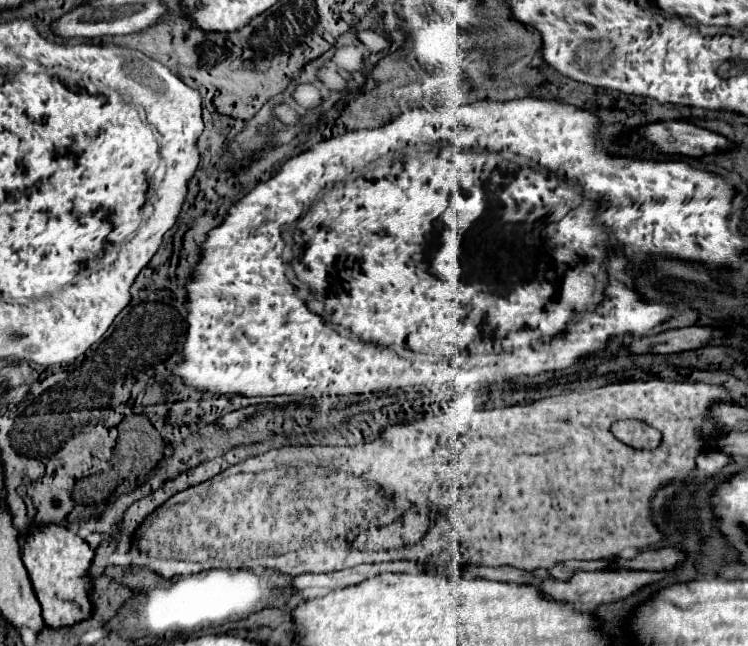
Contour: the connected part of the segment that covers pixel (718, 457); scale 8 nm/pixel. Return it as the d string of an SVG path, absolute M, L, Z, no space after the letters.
M707 449L705 453L701 451L695 461L697 461L697 471L705 477L711 477L711 475L719 473L721 467L731 461L731 457L727 457L725 453L721 453L717 449Z

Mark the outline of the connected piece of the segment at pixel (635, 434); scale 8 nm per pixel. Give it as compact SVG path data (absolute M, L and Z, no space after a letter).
M637 419L613 423L613 435L635 449L655 449L661 443L661 433Z

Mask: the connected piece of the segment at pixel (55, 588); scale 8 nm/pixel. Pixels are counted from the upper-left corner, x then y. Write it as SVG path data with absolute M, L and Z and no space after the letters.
M33 523L25 537L21 557L33 583L35 595L43 607L43 621L47 625L51 627L73 625L89 617L91 601L87 593L91 591L91 579L85 573L89 571L93 549L87 545L87 541L83 541L65 525Z

